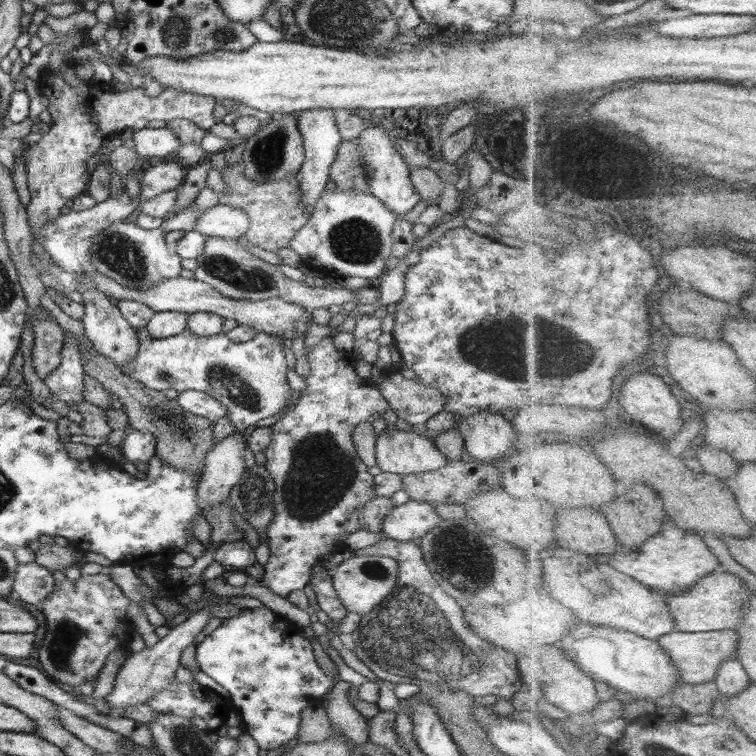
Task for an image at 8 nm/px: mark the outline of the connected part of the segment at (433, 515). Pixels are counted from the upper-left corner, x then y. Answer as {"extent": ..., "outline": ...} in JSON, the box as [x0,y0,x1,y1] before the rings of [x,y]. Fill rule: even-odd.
{"extent":[382,499,441,542],"outline":[[[410,499],[382,519],[382,534],[400,542],[416,541],[439,526],[440,521],[441,516],[430,503]]]}

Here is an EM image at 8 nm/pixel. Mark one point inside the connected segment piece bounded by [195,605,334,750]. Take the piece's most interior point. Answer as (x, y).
(269, 670)

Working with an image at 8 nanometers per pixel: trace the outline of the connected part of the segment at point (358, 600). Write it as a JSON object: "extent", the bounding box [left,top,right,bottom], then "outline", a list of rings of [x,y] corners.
{"extent":[329,555,398,616],"outline":[[[353,555],[338,566],[329,569],[333,587],[338,598],[346,607],[347,612],[356,612],[360,616],[370,614],[392,589],[396,588],[398,579],[398,562],[396,560],[376,555]]]}

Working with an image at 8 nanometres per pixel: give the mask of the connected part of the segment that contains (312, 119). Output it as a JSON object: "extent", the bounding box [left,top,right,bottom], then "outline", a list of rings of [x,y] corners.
{"extent":[296,109,342,212],"outline":[[[308,109],[296,115],[297,127],[303,138],[303,148],[305,150],[305,159],[300,167],[300,189],[302,189],[302,198],[305,208],[314,212],[315,203],[322,191],[330,184],[330,166],[338,152],[338,144],[342,142],[337,118],[334,115],[335,109]]]}

